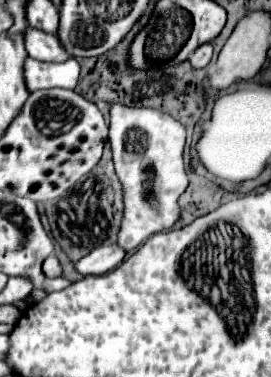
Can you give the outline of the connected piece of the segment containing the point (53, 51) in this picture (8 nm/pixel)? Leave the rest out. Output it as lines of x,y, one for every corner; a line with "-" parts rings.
28,28
26,32
26,52
28,56
34,56
34,60
44,62
62,62
70,58
54,34
44,34
34,28

